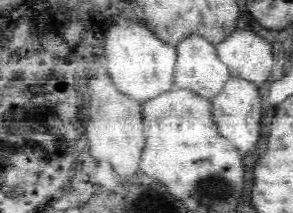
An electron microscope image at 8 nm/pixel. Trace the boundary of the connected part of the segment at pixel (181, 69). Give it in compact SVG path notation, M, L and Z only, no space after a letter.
M189 34L176 43L174 81L210 99L230 76L229 67L219 59L214 42L202 34Z

